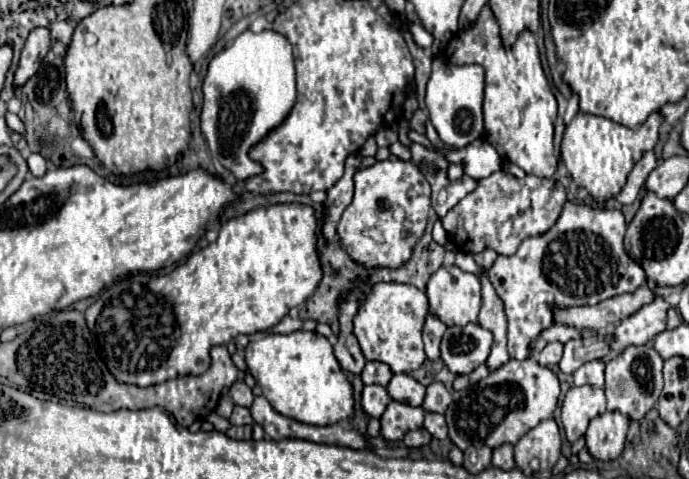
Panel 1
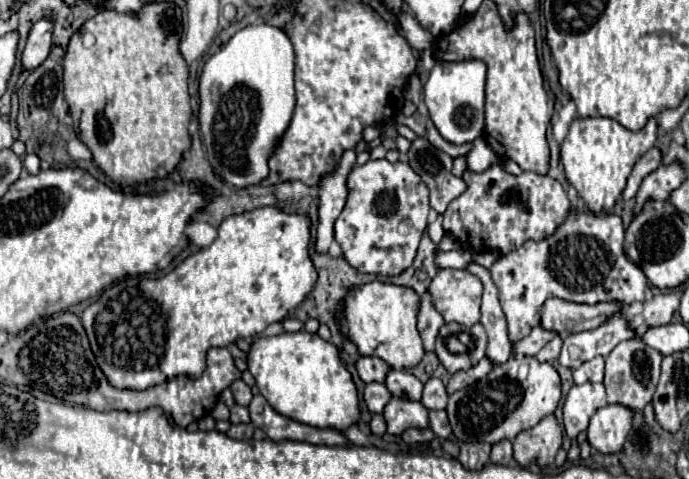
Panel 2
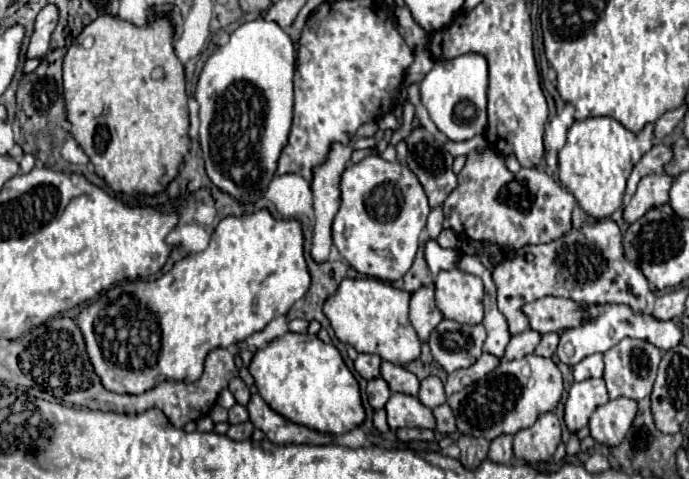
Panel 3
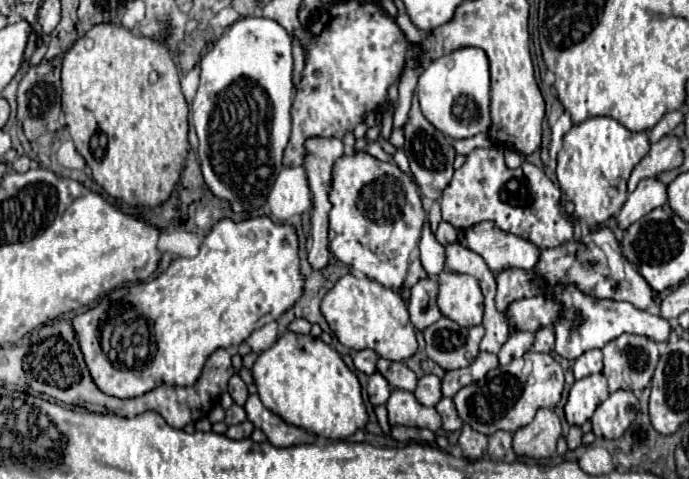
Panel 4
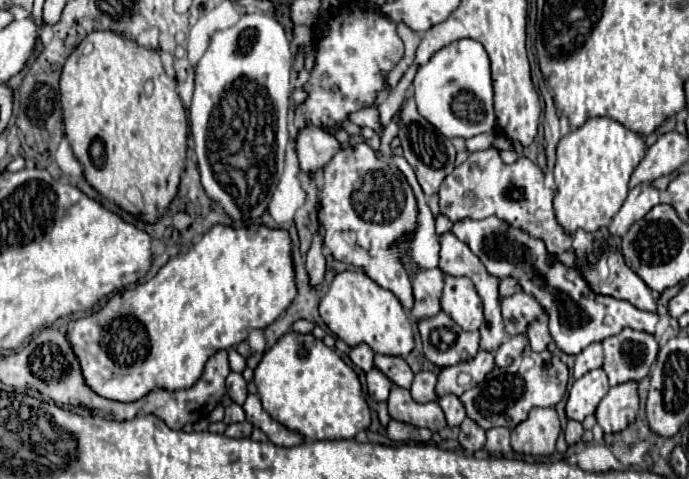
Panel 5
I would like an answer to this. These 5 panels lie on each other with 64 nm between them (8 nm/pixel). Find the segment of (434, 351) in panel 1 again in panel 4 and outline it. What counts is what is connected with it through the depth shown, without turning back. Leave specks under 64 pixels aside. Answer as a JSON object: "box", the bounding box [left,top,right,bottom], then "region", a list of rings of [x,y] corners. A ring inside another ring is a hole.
{"box":[408,276,442,330],"region":[[[426,276],[412,286],[408,312],[410,312],[410,322],[418,330],[428,328],[442,316],[436,304],[436,296],[438,296],[438,280],[434,276]]]}

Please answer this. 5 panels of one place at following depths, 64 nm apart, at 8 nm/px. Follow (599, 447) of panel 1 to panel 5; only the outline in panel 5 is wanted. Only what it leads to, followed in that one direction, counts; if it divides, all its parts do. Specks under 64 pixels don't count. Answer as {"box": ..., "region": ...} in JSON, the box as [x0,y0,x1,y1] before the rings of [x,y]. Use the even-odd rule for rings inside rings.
{"box":[596,380,638,434],"region":[[[632,380],[628,384],[618,384],[616,388],[610,388],[596,408],[596,420],[606,434],[622,432],[636,418],[636,414],[638,414],[638,386],[632,384]]]}

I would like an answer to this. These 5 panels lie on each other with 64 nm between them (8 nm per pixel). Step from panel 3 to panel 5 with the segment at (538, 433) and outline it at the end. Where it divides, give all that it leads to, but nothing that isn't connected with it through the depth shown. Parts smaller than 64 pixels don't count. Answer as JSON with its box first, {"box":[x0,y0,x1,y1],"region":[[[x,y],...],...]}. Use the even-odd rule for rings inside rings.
{"box":[510,408,561,456],"region":[[[534,408],[528,418],[510,432],[510,440],[516,452],[550,456],[556,450],[556,438],[561,432],[561,422],[554,408]]]}

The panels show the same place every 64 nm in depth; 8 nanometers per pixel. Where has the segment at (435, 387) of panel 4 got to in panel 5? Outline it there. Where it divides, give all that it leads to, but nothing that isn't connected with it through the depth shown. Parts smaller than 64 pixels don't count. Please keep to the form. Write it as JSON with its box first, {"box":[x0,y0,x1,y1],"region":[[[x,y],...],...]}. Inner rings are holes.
{"box":[410,370,438,402],"region":[[[422,370],[422,372],[414,374],[410,394],[416,402],[430,402],[430,400],[438,398],[436,392],[434,392],[434,386],[436,386],[436,374],[428,372],[428,370]]]}

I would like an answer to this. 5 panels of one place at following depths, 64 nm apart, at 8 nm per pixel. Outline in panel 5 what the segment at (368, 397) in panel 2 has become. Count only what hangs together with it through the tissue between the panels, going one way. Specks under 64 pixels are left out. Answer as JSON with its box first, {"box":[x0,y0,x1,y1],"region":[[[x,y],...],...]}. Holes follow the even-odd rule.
{"box":[366,368,392,402],"region":[[[372,368],[366,374],[366,382],[368,382],[368,394],[370,394],[372,400],[384,402],[388,398],[390,388],[392,388],[392,382],[378,368]]]}

